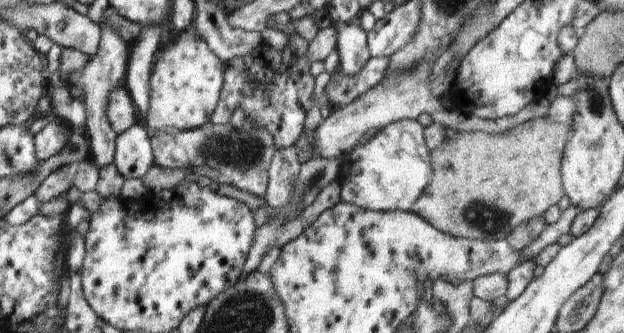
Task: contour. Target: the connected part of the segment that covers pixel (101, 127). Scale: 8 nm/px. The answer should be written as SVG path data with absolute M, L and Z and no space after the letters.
M103 22L100 25L100 42L96 55L87 62L87 65L82 70L72 73L66 82L69 86L81 88L83 92L87 116L85 129L90 143L90 159L99 168L114 162L118 135L111 129L111 122L107 118L107 102L109 102L109 94L113 92L114 88L119 87L119 84L125 81L127 62L129 62L129 46L127 42L123 42L123 38L119 38L119 34L115 30L111 30L111 26L107 26Z

